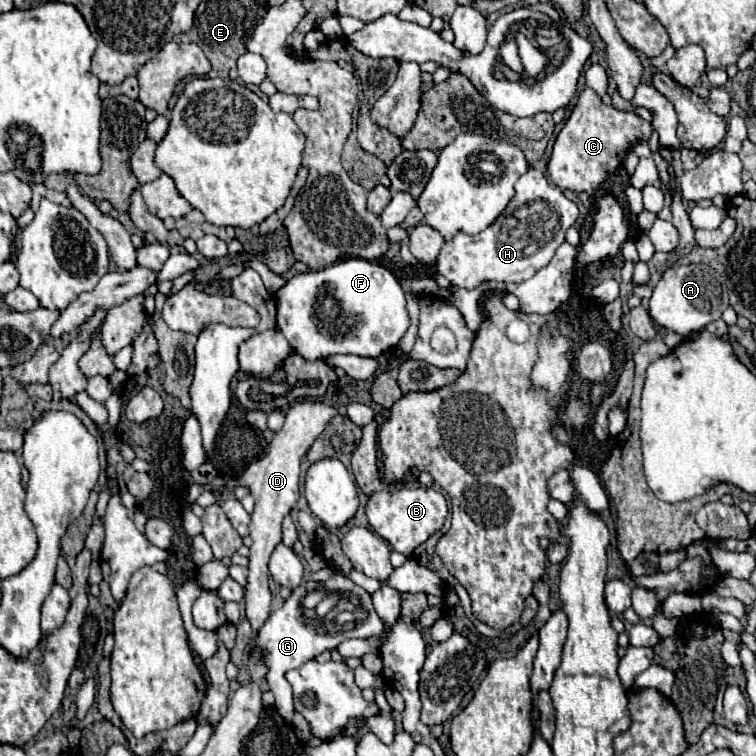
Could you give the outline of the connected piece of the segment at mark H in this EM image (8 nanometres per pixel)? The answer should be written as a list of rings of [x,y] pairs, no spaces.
[[[530,168],[520,176],[514,188],[516,196],[486,230],[474,236],[458,232],[454,238],[444,242],[436,260],[436,270],[450,284],[472,290],[484,280],[524,282],[552,260],[558,246],[564,242],[566,230],[578,220],[578,206],[536,168]]]

